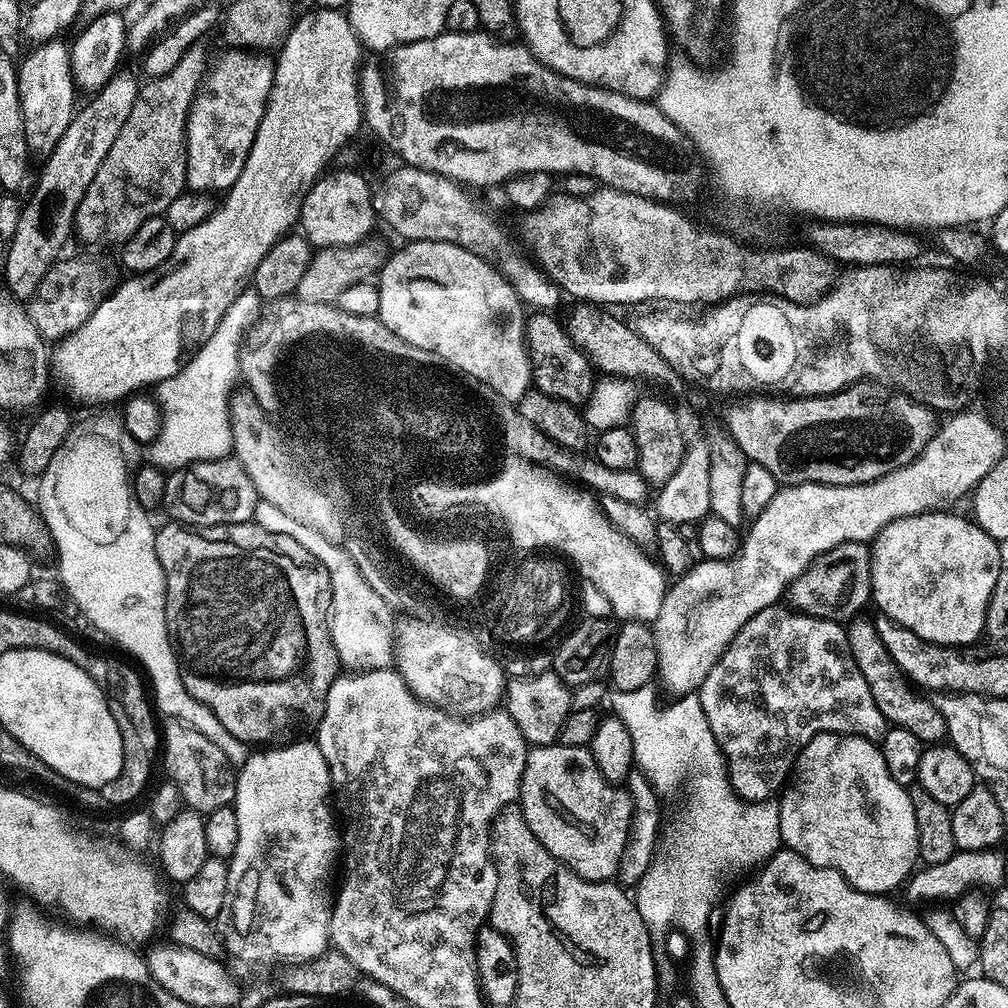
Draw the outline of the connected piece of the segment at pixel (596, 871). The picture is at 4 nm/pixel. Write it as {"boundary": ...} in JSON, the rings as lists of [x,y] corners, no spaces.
{"boundary":[[[559,742],[529,747],[526,766],[520,779],[518,806],[523,810],[530,830],[534,830],[534,838],[538,838],[538,842],[542,842],[542,846],[546,846],[546,850],[550,850],[550,854],[554,859],[561,860],[568,866],[568,869],[579,874],[582,879],[608,882],[617,875],[620,863],[622,862],[623,852],[628,846],[628,836],[632,833],[632,796],[628,793],[627,787],[620,784],[611,784],[604,777],[602,770],[598,770],[598,766],[594,762],[594,758],[588,748],[575,748],[574,746],[566,746]]]}

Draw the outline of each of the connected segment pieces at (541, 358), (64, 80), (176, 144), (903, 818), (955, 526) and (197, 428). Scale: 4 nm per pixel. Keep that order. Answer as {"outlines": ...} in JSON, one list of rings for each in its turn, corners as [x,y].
{"outlines":[[[[536,310],[527,317],[524,337],[528,342],[528,356],[532,359],[532,382],[535,391],[550,394],[567,404],[587,405],[596,389],[597,369],[586,353],[578,347],[568,333],[567,327],[555,320],[555,315]]],[[[55,38],[37,43],[33,52],[24,61],[19,61],[16,74],[26,142],[34,146],[35,155],[37,152],[40,158],[49,156],[58,146],[78,108],[78,89],[72,79],[72,54],[69,45],[62,40]]],[[[197,46],[182,54],[182,62],[170,70],[170,74],[157,76],[147,81],[148,85],[139,89],[139,96],[125,125],[118,131],[114,144],[102,160],[102,166],[94,175],[94,180],[86,190],[85,197],[76,210],[74,232],[88,244],[116,244],[122,246],[142,222],[155,216],[163,216],[164,211],[185,191],[188,183],[188,114],[194,97],[201,91],[202,81],[209,71],[208,56],[203,47]]],[[[837,732],[818,733],[798,754],[790,783],[783,789],[778,803],[783,847],[797,852],[816,868],[838,870],[860,892],[892,894],[917,867],[920,850],[914,806],[908,797],[908,788],[890,778],[886,758],[882,758],[875,740]]],[[[952,510],[923,512],[918,516],[900,518],[885,526],[871,541],[872,598],[871,603],[880,607],[883,615],[894,622],[914,630],[918,638],[945,646],[972,646],[979,636],[985,635],[984,623],[990,594],[1002,567],[999,543],[990,538],[971,519],[963,520]]],[[[249,286],[240,292],[223,315],[214,334],[199,346],[180,372],[157,385],[156,400],[163,413],[162,429],[151,443],[149,461],[166,472],[188,467],[198,461],[223,460],[232,453],[233,434],[230,397],[239,383],[240,349],[247,332],[263,317],[264,301]]]]}

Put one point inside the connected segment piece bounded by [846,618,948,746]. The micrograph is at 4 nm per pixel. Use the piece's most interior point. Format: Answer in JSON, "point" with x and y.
{"point":[901,706]}

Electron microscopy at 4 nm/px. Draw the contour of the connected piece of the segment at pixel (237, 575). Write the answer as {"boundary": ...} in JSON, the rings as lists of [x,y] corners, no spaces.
{"boundary":[[[179,521],[167,523],[168,524],[162,526],[159,525],[159,527],[156,528],[156,557],[164,571],[164,581],[166,582],[166,622],[168,623],[168,636],[172,639],[172,649],[176,651],[176,661],[180,667],[180,677],[188,693],[198,702],[202,702],[206,705],[214,714],[214,718],[218,718],[218,722],[222,722],[222,726],[226,726],[226,730],[230,730],[230,734],[234,734],[234,738],[238,738],[245,746],[276,746],[281,742],[292,742],[297,738],[303,737],[305,734],[311,733],[313,729],[319,725],[320,720],[324,716],[326,698],[328,697],[330,686],[342,672],[342,661],[335,650],[334,642],[331,638],[331,630],[329,628],[329,608],[331,606],[332,588],[331,576],[327,573],[326,566],[318,560],[314,560],[310,565],[295,563],[292,557],[280,552],[280,544],[262,544],[262,527],[258,524],[255,524],[252,528],[240,528],[238,523],[217,525],[189,525],[180,524]]]}

